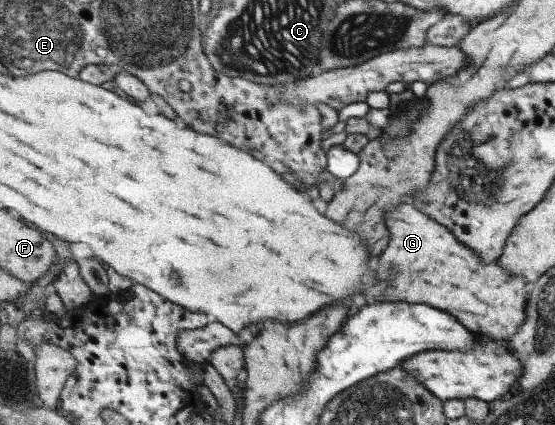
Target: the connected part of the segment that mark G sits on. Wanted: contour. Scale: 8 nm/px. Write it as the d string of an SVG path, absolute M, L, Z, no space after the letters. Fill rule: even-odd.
M408 201L392 207L386 213L386 224L392 236L385 255L379 257L377 277L387 283L387 293L391 297L395 295L397 300L407 303L427 303L461 319L461 324L465 324L469 330L477 334L484 333L495 340L511 339L519 333L519 329L527 321L527 305L531 299L531 293L528 298L525 297L527 285L524 277L514 277L498 264L498 260L484 263L482 257L457 239L448 227L425 212L415 209Z

